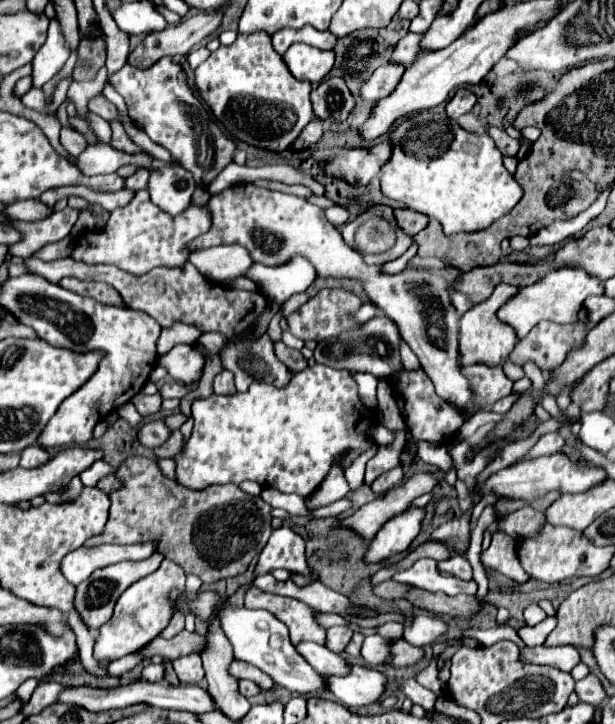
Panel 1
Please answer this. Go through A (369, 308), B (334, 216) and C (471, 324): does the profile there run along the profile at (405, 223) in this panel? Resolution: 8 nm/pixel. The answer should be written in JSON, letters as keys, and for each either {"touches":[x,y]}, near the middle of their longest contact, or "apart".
{"A":"apart","B":"apart","C":"apart"}

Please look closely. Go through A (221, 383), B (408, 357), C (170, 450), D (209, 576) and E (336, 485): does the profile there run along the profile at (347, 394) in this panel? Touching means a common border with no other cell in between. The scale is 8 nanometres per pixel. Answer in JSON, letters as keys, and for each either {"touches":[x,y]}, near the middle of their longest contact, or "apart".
{"A":{"touches":[223,394]},"B":"apart","C":{"touches":[179,452]},"D":{"touches":[206,487]},"E":{"touches":[326,475]}}

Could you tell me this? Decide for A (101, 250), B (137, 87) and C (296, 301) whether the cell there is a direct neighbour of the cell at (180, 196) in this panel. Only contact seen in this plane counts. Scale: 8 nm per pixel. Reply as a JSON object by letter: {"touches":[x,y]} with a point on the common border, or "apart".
{"A":{"touches":[161,208]},"B":{"touches":[189,171]},"C":"apart"}

